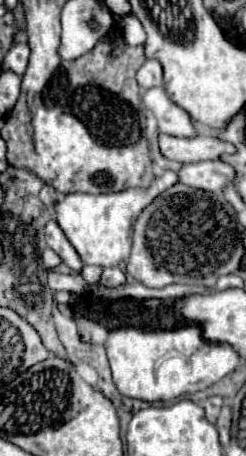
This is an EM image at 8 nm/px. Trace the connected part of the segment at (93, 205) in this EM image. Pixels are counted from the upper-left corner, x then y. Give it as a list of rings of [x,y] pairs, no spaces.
[[[166,171],[162,177],[156,177],[148,189],[126,189],[120,193],[68,193],[64,199],[54,203],[56,223],[78,251],[84,265],[100,265],[100,267],[116,267],[120,261],[126,261],[132,249],[132,225],[140,211],[158,197],[158,193],[170,189],[178,183],[178,175],[174,171]]]

